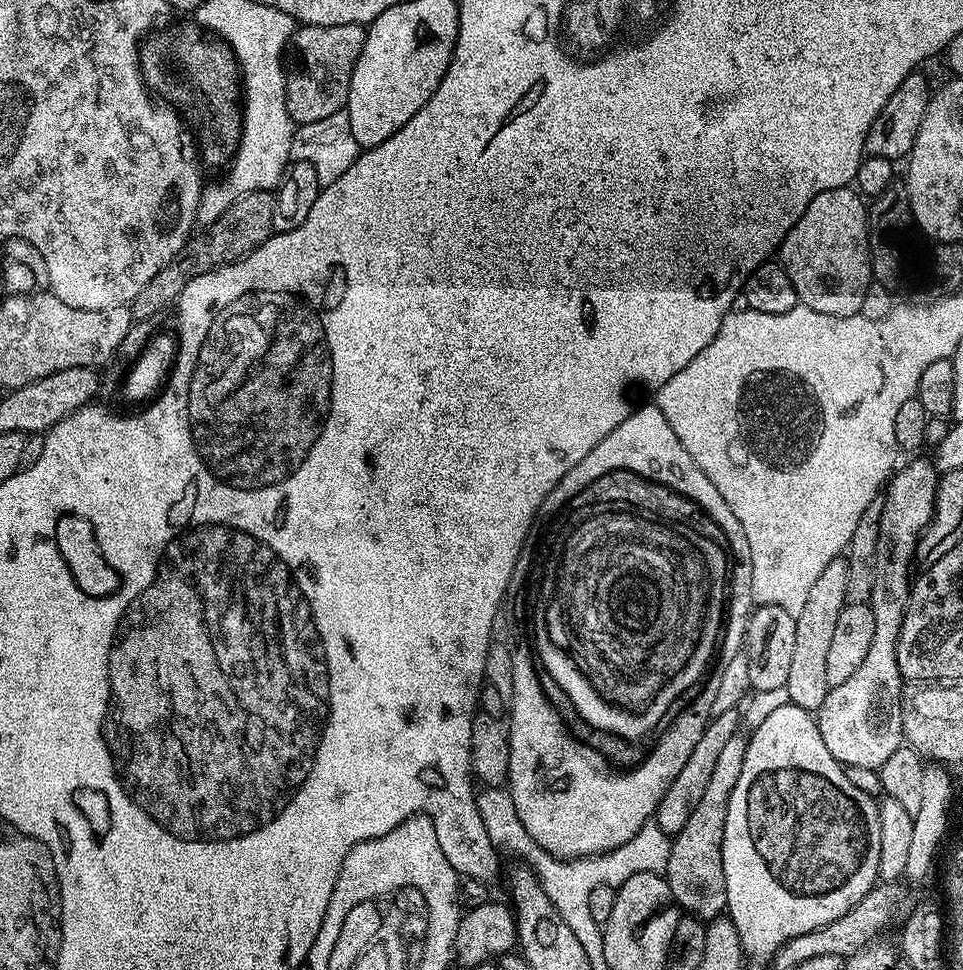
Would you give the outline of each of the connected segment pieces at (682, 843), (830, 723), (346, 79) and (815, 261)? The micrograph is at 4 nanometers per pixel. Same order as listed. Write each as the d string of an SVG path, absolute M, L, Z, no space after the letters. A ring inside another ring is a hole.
M737 734L722 746L718 763L710 774L710 783L698 801L698 807L690 814L686 826L675 836L670 850L670 862L666 879L672 891L673 901L684 907L685 913L691 914L701 921L715 920L727 909L726 874L722 870L722 834L726 824L726 810L730 802L730 794L738 774L742 772L742 758L746 756L748 736Z
M920 458L909 459L912 461L887 481L882 496L888 502L888 511L884 515L886 542L881 551L884 553L876 568L876 581L872 584L870 599L874 614L874 642L870 642L870 650L853 677L829 687L818 709L818 723L826 750L834 759L852 768L878 770L902 744L902 716L898 711L902 704L902 677L896 665L896 633L900 630L910 591L908 560L910 564L920 533L930 522L938 487L937 473L930 467L929 461L927 464L924 460L916 459Z
M306 24L295 29L290 41L291 51L296 51L296 69L287 73L288 89L286 90L286 106L293 125L318 122L318 118L330 118L330 114L341 111L347 105L350 94L350 78L354 74L354 66L362 54L362 46L366 32L361 25L346 26L314 26Z
M852 186L822 190L786 234L778 249L778 260L790 282L794 282L797 301L803 307L831 316L857 315L862 294L866 294L872 280L865 197Z

